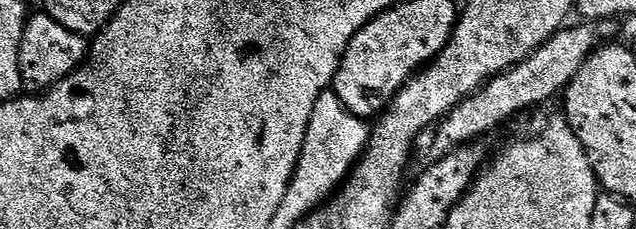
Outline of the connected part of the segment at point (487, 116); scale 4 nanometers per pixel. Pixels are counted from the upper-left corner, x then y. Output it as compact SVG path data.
M568 25L558 30L548 42L541 43L522 62L514 63L510 70L496 74L475 93L468 94L445 117L439 119L436 128L428 128L419 133L413 151L414 157L420 158L423 164L437 163L452 152L458 151L464 144L470 143L467 141L477 137L482 130L491 130L498 122L505 121L510 114L517 114L530 106L539 106L542 102L549 101L554 94L562 95L584 62L604 41L602 32L595 27L598 25L583 25L587 26Z

